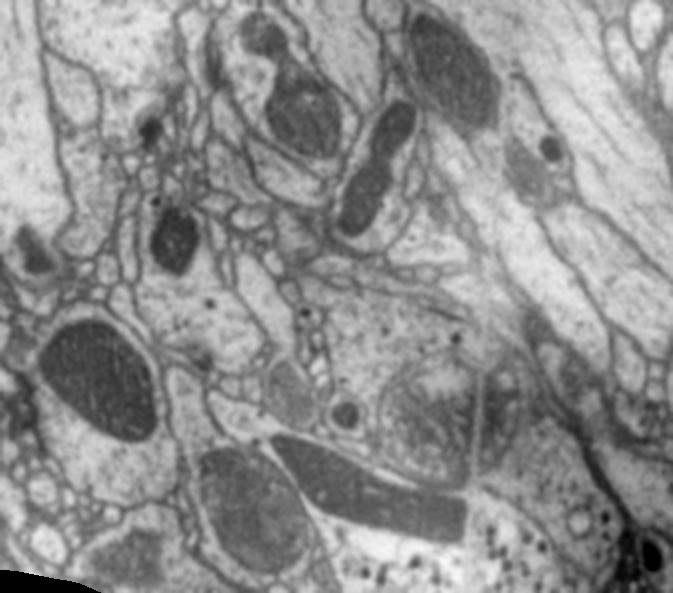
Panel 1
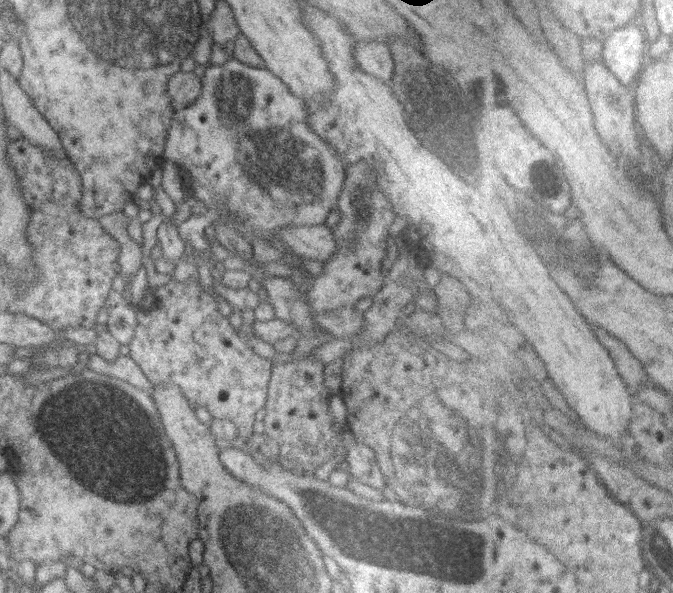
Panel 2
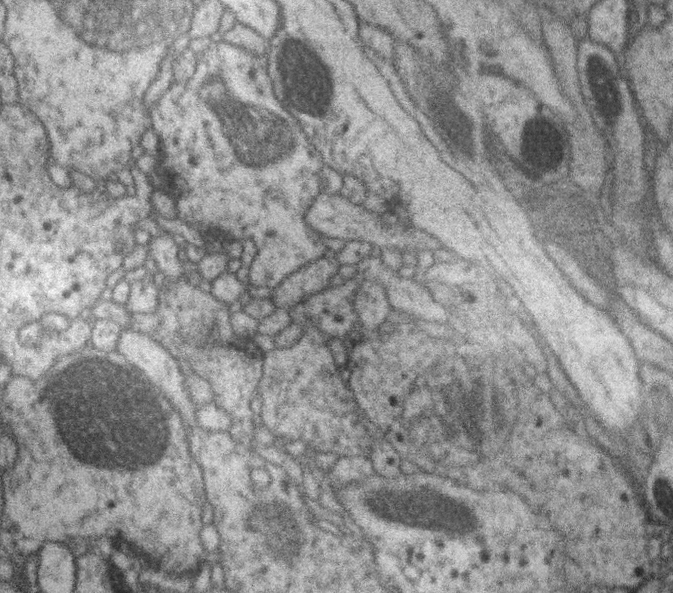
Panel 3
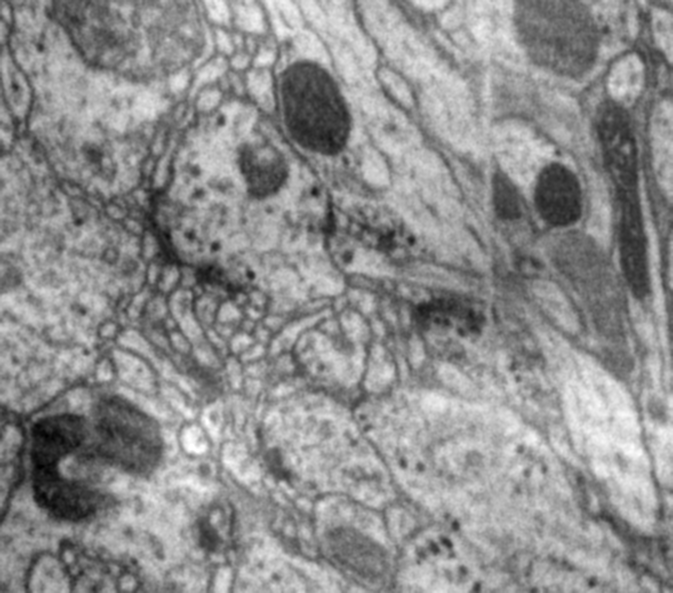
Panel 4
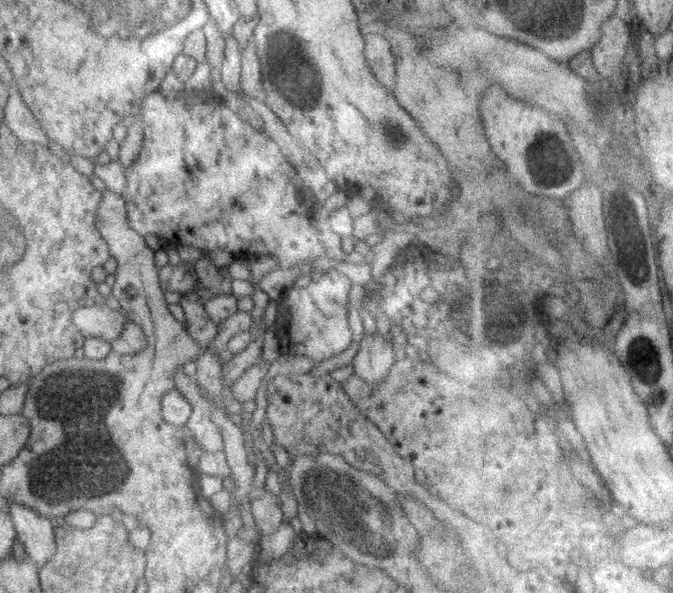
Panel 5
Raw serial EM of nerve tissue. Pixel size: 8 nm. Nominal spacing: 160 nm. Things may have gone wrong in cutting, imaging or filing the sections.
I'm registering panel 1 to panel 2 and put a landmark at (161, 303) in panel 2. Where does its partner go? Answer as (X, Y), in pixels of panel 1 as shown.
(164, 245)

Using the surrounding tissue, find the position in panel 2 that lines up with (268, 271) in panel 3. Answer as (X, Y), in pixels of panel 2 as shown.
(274, 303)

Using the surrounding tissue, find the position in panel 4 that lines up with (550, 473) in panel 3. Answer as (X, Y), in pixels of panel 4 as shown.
(548, 515)

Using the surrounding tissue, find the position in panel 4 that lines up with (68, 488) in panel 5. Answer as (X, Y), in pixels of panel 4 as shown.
(75, 520)

